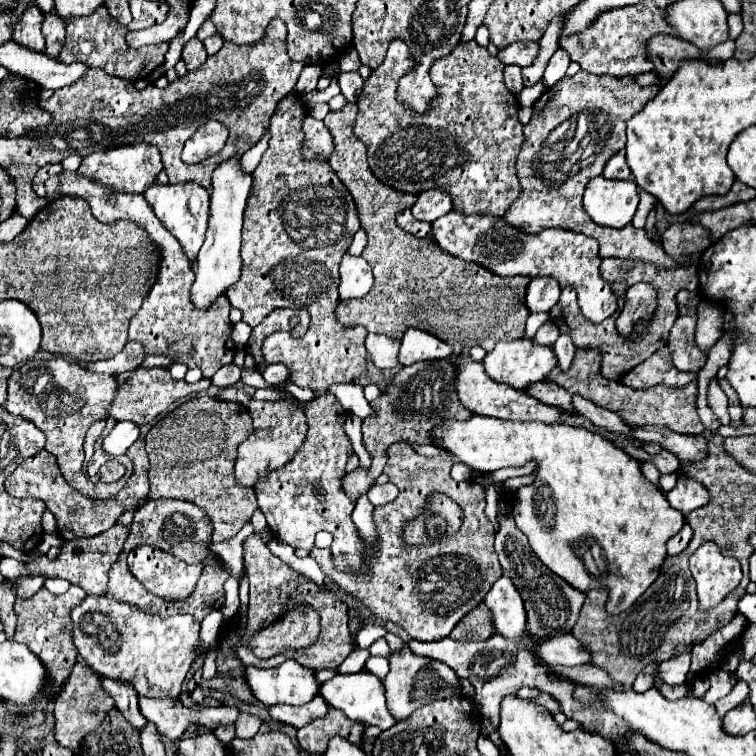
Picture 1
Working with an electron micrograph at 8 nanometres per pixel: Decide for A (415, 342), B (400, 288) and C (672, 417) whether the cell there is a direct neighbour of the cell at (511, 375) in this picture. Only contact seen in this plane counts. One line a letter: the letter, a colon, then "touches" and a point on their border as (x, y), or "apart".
A: apart
B: touches (503, 341)
C: touches (550, 371)

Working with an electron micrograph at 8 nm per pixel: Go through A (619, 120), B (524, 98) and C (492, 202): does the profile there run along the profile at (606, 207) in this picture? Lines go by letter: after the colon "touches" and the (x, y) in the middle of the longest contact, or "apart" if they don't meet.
A: touches (590, 216)
B: apart
C: apart

